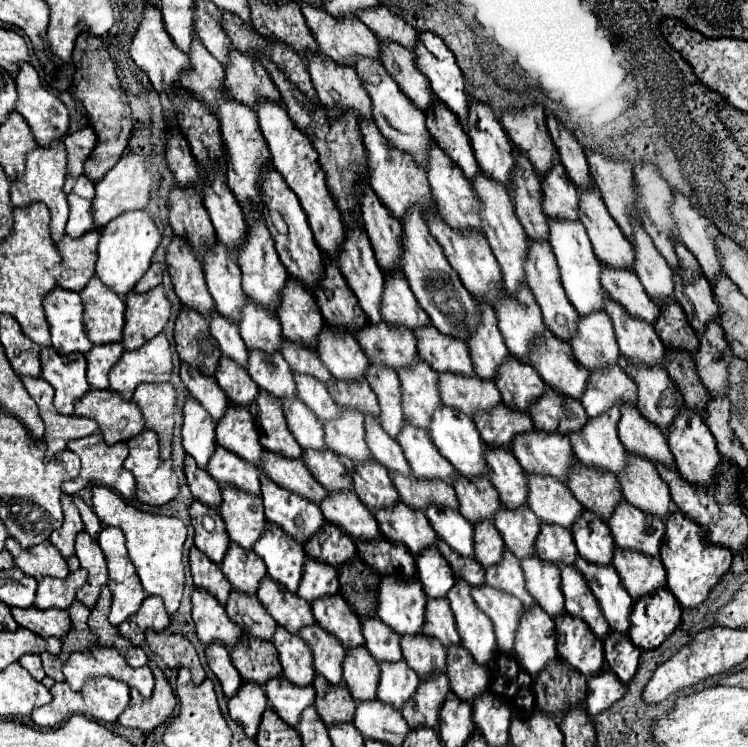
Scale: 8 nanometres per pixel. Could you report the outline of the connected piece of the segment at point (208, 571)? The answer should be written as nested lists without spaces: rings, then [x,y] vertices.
[[[196,546],[190,548],[190,570],[192,570],[194,584],[198,588],[206,588],[210,594],[214,594],[220,600],[220,604],[226,604],[226,598],[228,598],[232,586],[224,578],[220,566],[216,562],[208,560],[208,556],[204,552],[200,552]]]

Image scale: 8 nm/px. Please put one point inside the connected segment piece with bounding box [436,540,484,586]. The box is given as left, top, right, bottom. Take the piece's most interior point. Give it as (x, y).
(470, 569)

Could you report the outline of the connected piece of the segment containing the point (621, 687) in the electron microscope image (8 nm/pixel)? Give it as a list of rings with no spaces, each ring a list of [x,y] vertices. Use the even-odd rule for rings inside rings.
[[[602,668],[600,672],[588,676],[588,696],[586,696],[586,710],[594,718],[598,716],[604,708],[610,708],[620,696],[624,696],[626,684],[614,676],[612,670]]]

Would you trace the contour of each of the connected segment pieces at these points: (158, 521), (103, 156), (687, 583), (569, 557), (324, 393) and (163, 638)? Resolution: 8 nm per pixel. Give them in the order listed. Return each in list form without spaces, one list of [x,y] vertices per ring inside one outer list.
[[[92,486],[92,508],[100,522],[106,526],[118,526],[126,534],[128,556],[136,566],[140,582],[146,594],[162,596],[168,614],[178,610],[182,588],[184,588],[184,566],[182,566],[182,546],[186,540],[186,526],[182,520],[162,514],[148,514],[130,506],[120,494],[104,486]]]
[[[88,32],[80,34],[76,38],[72,64],[76,68],[72,94],[76,100],[84,104],[90,118],[90,126],[96,132],[96,146],[88,156],[88,162],[84,162],[84,174],[92,182],[98,182],[120,160],[120,156],[124,154],[124,148],[128,146],[128,140],[132,134],[132,112],[130,112],[130,106],[114,94],[120,88],[120,82],[116,78],[114,64],[108,58],[108,48],[100,38],[90,36]]]
[[[672,512],[666,520],[666,534],[660,544],[660,558],[666,568],[666,588],[672,590],[678,602],[686,608],[694,608],[706,600],[708,592],[716,586],[716,582],[728,572],[732,564],[732,552],[724,546],[712,544],[706,540],[706,532],[696,522],[688,520],[682,512]]]
[[[542,522],[540,526],[540,534],[536,536],[536,552],[542,560],[554,562],[554,564],[558,562],[574,564],[574,560],[578,558],[576,544],[572,540],[570,530],[548,522]]]
[[[294,372],[294,382],[296,382],[296,396],[312,408],[312,412],[320,418],[320,422],[332,420],[340,414],[340,408],[330,398],[324,382],[316,380],[314,376],[298,374],[298,372]]]
[[[146,632],[146,642],[152,652],[156,652],[168,668],[182,668],[188,666],[192,670],[192,682],[200,684],[206,678],[206,672],[200,664],[200,658],[190,640],[182,634],[166,634],[166,632]]]

